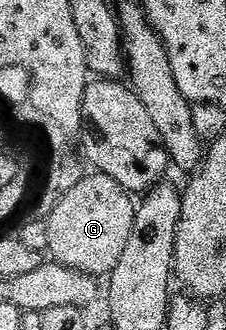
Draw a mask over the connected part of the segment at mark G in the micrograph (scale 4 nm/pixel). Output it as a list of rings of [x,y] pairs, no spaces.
[[[102,172],[93,176],[86,175],[49,215],[48,253],[59,265],[102,279],[120,263],[120,254],[132,235],[136,205],[120,183]]]

